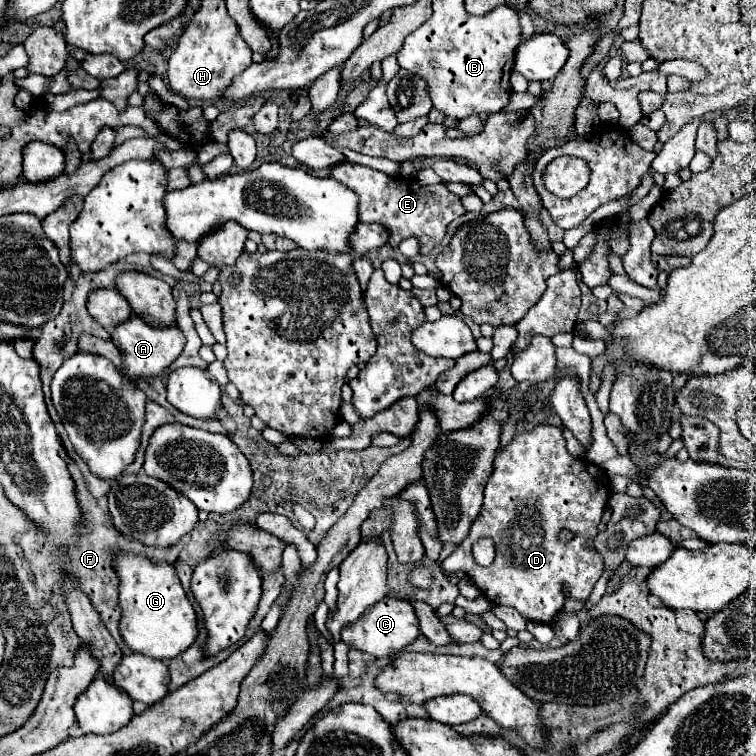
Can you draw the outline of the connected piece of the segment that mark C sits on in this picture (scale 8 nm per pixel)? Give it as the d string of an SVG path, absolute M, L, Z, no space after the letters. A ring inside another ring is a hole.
M382 598L380 602L370 606L358 618L358 622L344 628L342 642L350 644L350 646L354 646L354 648L358 648L362 652L368 652L368 654L372 654L376 658L382 658L382 656L398 654L402 648L412 644L418 636L420 636L420 622L418 622L418 616L414 612L414 606L408 600Z

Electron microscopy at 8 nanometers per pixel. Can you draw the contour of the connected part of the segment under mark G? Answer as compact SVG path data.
M114 552L112 568L120 580L120 634L132 652L158 660L182 654L196 638L196 612L186 598L174 564L154 562L144 554Z

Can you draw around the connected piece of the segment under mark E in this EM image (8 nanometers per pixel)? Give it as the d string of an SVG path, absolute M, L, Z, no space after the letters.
M348 160L342 162L342 166L334 166L328 176L358 194L360 222L374 222L384 226L390 234L386 242L390 248L398 248L398 244L406 238L416 238L420 242L420 254L430 254L434 246L438 246L446 236L448 224L466 214L460 198L452 194L444 184L424 186L412 178L394 178Z

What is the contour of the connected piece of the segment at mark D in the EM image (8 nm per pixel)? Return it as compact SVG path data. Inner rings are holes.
M538 424L532 432L518 432L512 442L496 454L494 472L484 488L482 510L472 522L470 534L464 538L464 544L460 544L442 562L442 570L446 574L462 570L472 582L476 582L476 586L492 604L516 608L526 620L550 624L562 612L566 596L588 598L594 584L602 576L602 558L600 552L594 550L592 542L598 534L596 526L600 524L602 512L608 504L608 494L610 486L606 472L586 460L572 458L566 450L566 440L560 428ZM562 528L568 528L574 534L568 544L558 542L558 532ZM484 536L494 538L496 544L496 558L488 568L478 566L472 558L472 542Z

